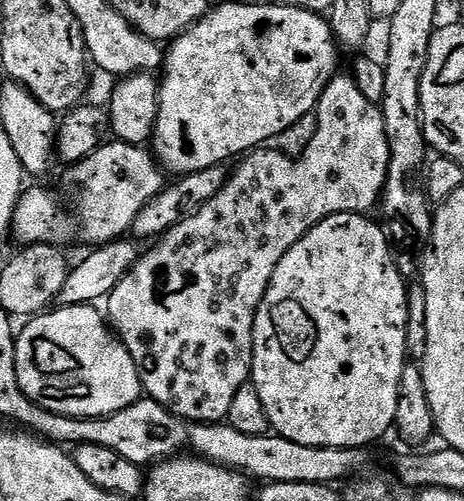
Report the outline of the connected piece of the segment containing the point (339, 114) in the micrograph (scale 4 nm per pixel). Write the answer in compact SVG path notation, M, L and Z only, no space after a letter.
M339 73L330 80L330 83L324 89L321 99L318 100L318 105L316 108L316 114L319 121L319 127L316 129L316 135L312 138L311 144L308 145L304 153L298 158L287 158L286 155L277 149L255 149L245 156L241 160L242 163L239 165L235 171L231 170L229 172L226 183L223 187L219 189L216 193L216 197L212 197L207 203L203 203L193 215L190 215L186 219L181 219L171 231L166 232L165 235L161 236L153 244L154 247L151 251L143 250L139 254L138 259L134 262L134 267L127 273L127 275L122 278L122 280L116 285L116 289L112 289L112 293L105 300L104 307L108 312L108 322L116 332L119 339L121 339L122 344L128 349L128 353L132 353L132 361L136 361L136 369L138 370L138 376L142 379L142 390L145 392L149 398L155 399L160 405L164 405L164 409L168 409L172 414L179 415L180 418L185 419L192 423L220 423L223 422L228 413L228 409L232 409L232 397L236 397L236 389L243 387L245 383L251 382L252 372L254 369L254 318L258 312L258 306L262 304L262 298L264 293L268 289L268 285L272 281L272 273L276 273L276 265L280 265L280 261L284 257L284 253L288 253L288 249L292 249L292 245L296 245L296 241L300 241L300 237L304 237L307 233L317 225L320 221L324 221L328 217L333 215L348 215L351 213L370 213L370 210L377 208L379 206L380 200L382 198L382 190L386 184L386 174L388 173L388 165L390 164L390 146L388 145L388 137L384 133L384 117L382 116L381 106L372 101L368 101L368 97L364 97L364 93L360 93L358 88L358 82L352 78L349 74Z

